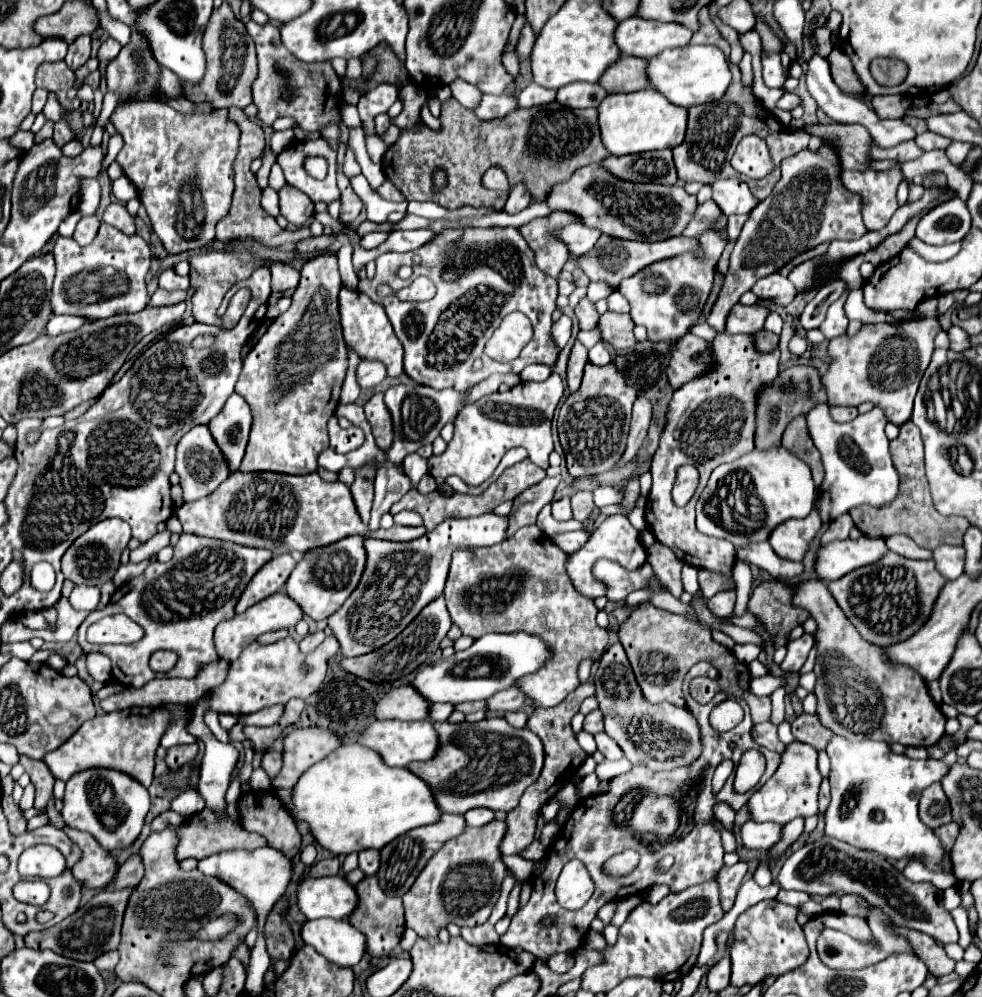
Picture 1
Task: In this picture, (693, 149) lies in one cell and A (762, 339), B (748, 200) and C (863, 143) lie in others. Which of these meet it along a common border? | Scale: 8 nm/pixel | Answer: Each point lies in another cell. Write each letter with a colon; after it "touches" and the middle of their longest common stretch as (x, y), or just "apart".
A: apart
B: touches (726, 178)
C: touches (804, 130)

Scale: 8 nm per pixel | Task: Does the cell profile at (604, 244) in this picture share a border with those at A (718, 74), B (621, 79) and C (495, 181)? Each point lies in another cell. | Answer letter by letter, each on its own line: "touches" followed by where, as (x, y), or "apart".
A: apart
B: apart
C: apart

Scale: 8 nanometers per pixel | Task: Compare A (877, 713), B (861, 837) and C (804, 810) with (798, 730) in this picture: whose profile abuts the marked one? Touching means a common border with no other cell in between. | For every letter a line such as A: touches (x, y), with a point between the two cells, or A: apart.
A: touches (823, 724)
B: touches (829, 740)
C: touches (807, 743)

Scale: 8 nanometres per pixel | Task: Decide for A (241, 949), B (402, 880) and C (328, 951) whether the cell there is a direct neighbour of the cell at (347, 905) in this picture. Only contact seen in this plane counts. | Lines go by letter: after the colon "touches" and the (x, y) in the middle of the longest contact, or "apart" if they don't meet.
A: apart
B: apart
C: touches (327, 917)

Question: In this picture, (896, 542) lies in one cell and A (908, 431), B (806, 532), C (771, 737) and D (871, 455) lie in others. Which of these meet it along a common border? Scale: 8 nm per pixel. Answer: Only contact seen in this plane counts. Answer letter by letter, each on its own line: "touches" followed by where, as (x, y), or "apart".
A: touches (911, 539)
B: apart
C: apart
D: apart

